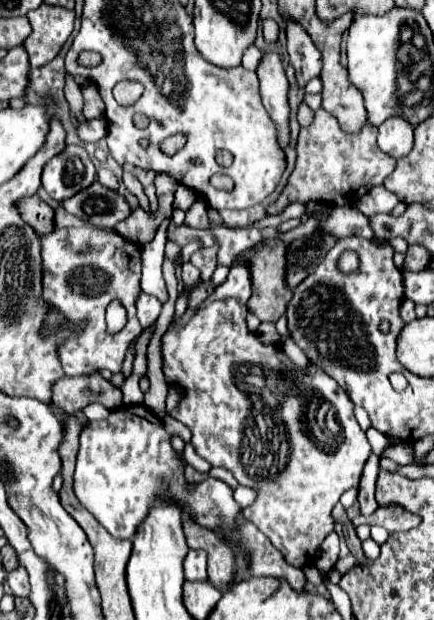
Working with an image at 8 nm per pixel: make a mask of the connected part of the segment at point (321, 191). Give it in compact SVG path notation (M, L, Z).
M324 109L316 111L310 127L302 127L298 135L296 169L288 179L282 195L268 207L270 215L280 213L292 201L326 201L332 205L356 205L372 187L380 185L396 167L396 161L376 145L376 129L366 123L358 135L346 135L334 115Z

